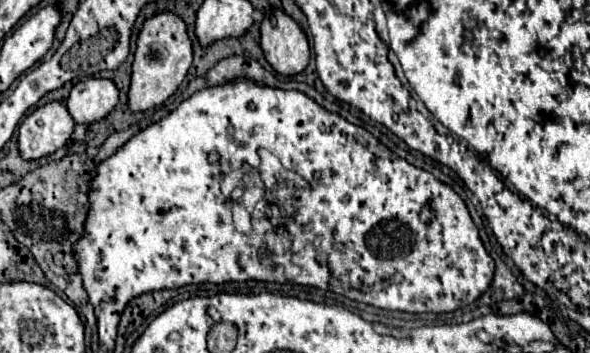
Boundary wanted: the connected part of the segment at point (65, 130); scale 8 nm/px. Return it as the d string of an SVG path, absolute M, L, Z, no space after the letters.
M63 101L37 107L19 127L19 149L23 159L41 159L67 143L75 127Z

